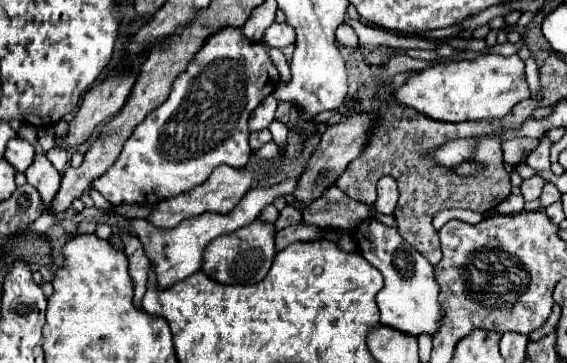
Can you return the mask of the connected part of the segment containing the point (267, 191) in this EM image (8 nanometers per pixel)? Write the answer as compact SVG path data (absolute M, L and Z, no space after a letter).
M287 179L283 183L277 183L277 185L271 185L271 187L259 187L259 189L253 189L249 191L241 203L235 207L235 211L229 211L225 215L221 213L203 213L199 217L191 217L187 221L181 221L177 227L173 229L157 229L157 227L151 227L151 223L145 223L145 219L131 219L131 227L135 229L135 235L139 237L139 241L143 243L143 249L149 257L149 263L155 271L155 277L157 277L157 287L165 289L165 287L171 287L175 285L177 281L183 281L187 279L189 275L197 273L201 269L201 261L203 261L203 249L219 235L225 235L225 233L233 233L237 231L239 227L245 227L249 223L253 223L257 219L257 215L261 213L261 209L269 203L273 203L275 197L285 197L289 193L295 191L295 183L297 179Z

